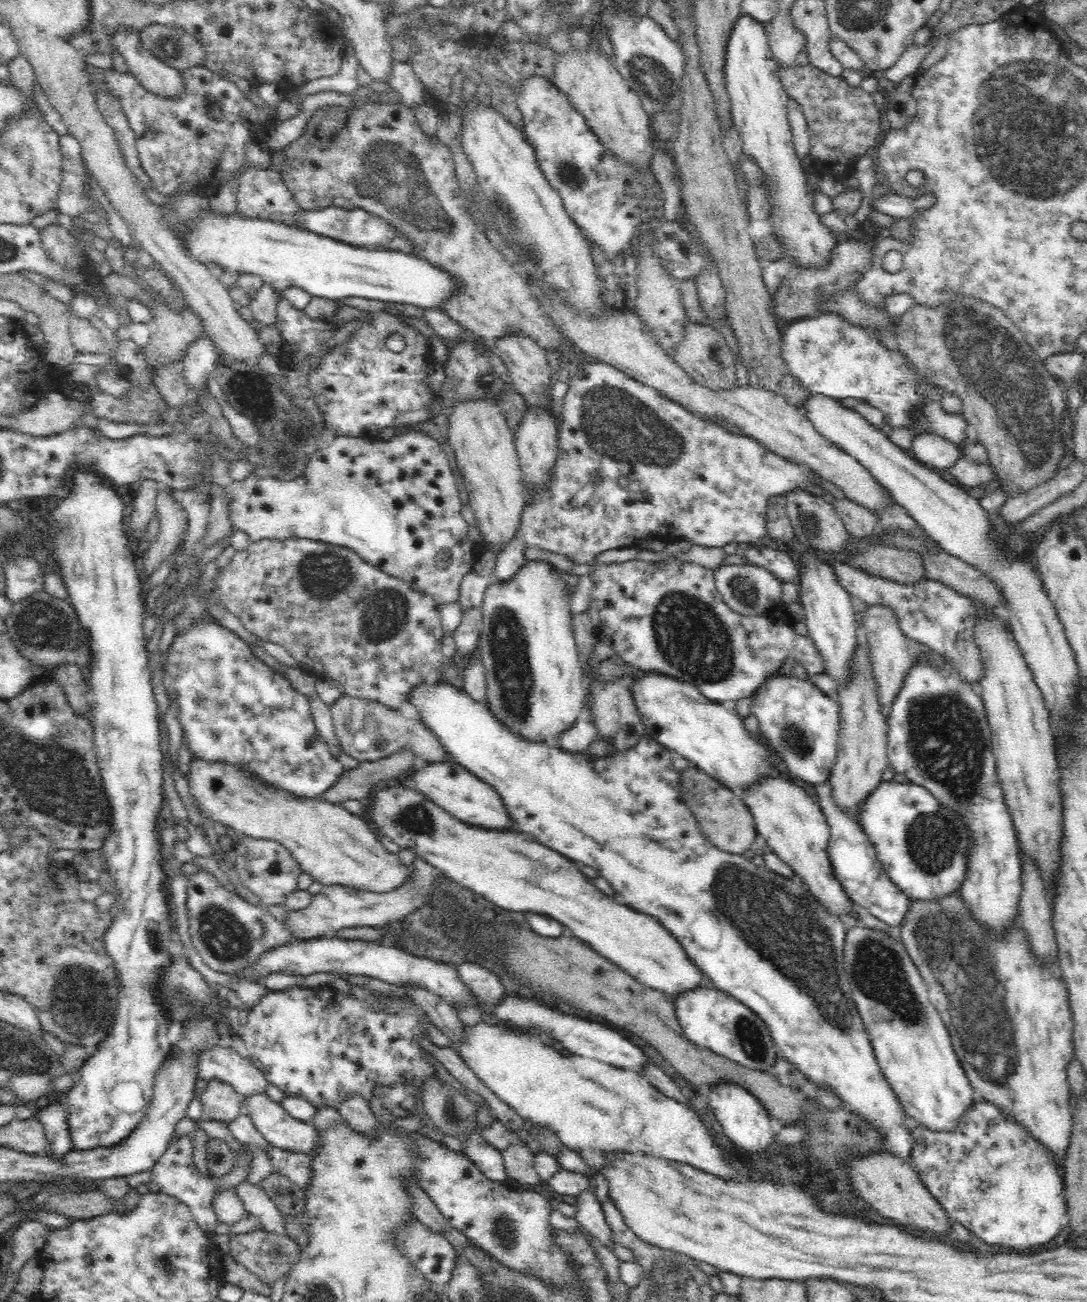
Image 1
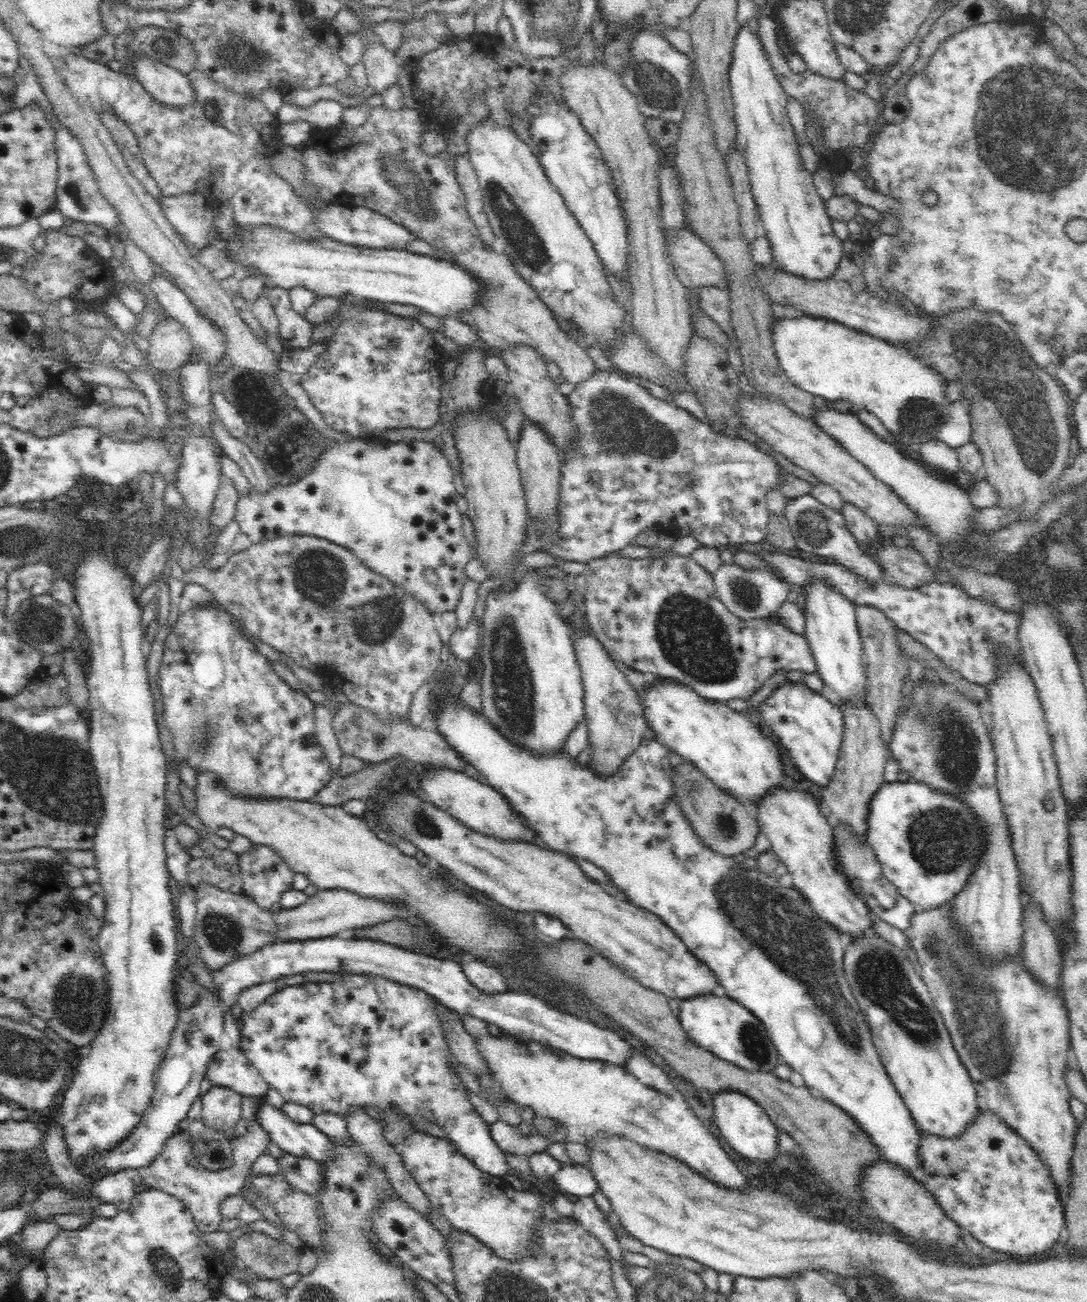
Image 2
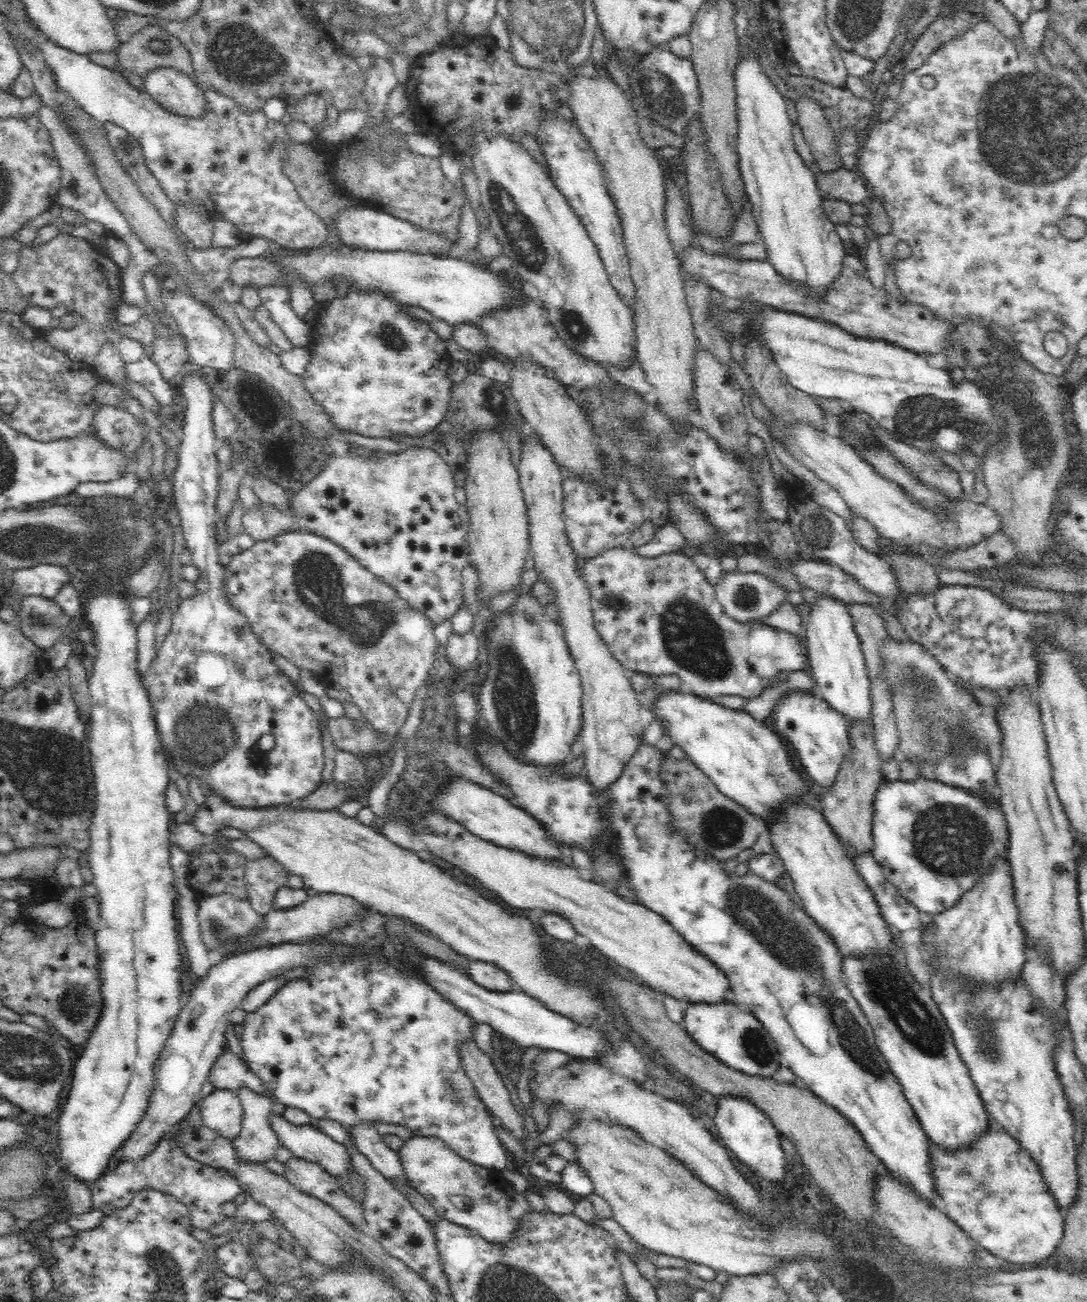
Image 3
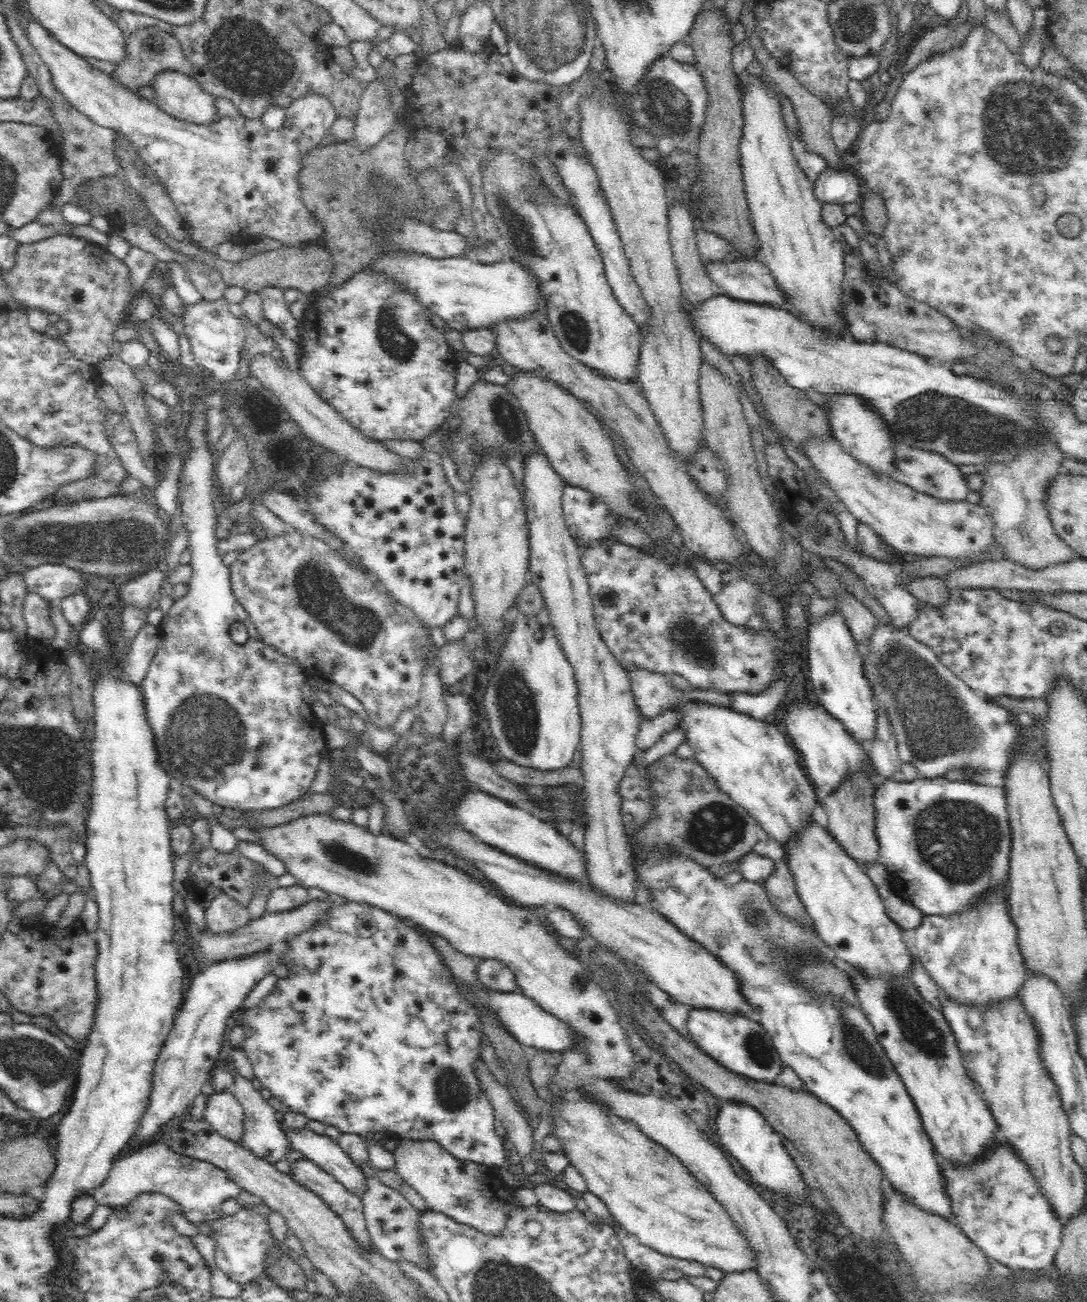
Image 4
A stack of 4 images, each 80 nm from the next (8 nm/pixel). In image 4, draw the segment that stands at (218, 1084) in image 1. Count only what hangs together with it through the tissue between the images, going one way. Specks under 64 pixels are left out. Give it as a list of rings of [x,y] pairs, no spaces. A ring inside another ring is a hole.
[[[215,1091],[206,1100],[204,1121],[224,1138],[238,1143],[244,1132],[244,1109],[235,1093]]]

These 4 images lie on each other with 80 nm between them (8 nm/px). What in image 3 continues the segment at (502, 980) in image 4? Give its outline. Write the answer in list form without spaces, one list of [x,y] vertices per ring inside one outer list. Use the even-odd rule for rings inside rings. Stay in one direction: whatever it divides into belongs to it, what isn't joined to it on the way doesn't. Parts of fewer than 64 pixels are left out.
[[[468,960],[467,975],[484,989],[491,991],[510,991],[515,988],[507,973],[494,963]]]

